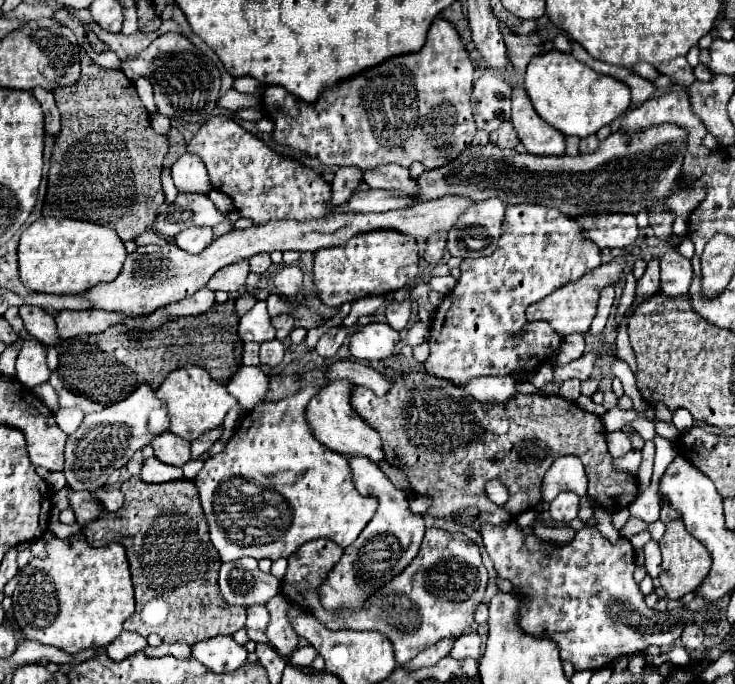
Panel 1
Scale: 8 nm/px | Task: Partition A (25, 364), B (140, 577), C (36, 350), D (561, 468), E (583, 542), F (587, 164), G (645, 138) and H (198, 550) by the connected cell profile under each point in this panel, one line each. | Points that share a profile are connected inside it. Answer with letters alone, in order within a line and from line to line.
A C
B H
D
E
F G

